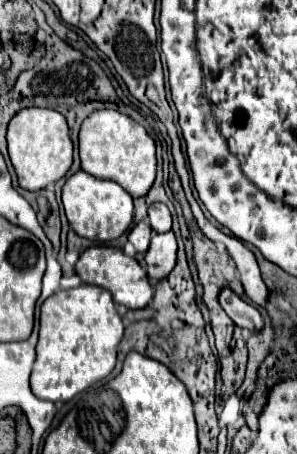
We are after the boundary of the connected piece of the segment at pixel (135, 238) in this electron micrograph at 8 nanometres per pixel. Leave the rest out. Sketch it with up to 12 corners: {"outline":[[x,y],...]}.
{"outline":[[146,220],[130,230],[128,242],[138,254],[150,244],[152,228]]}

